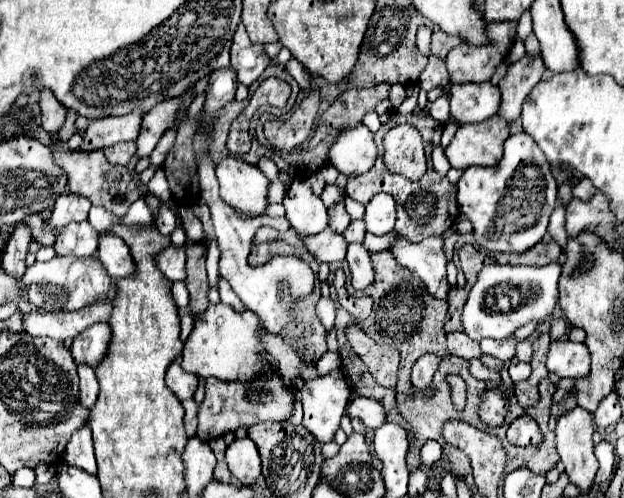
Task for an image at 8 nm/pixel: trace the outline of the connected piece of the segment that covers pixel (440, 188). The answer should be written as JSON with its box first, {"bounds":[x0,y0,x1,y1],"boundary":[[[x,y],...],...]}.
{"bounds":[346,143,458,243],"boundary":[[[426,143],[426,159],[428,159],[428,169],[426,169],[426,175],[420,179],[420,181],[408,181],[408,179],[402,179],[400,175],[394,175],[390,171],[386,171],[386,165],[382,161],[382,153],[378,153],[378,159],[374,163],[374,167],[366,173],[366,175],[360,175],[360,177],[350,177],[348,179],[348,185],[346,185],[346,191],[352,199],[360,201],[366,205],[366,191],[384,191],[384,193],[390,193],[396,201],[396,207],[398,207],[398,221],[396,221],[396,231],[402,233],[408,241],[412,243],[420,243],[422,239],[426,237],[432,237],[432,235],[440,235],[444,233],[446,229],[450,229],[454,225],[454,219],[458,215],[458,203],[456,203],[456,185],[452,185],[448,181],[448,177],[440,177],[434,167],[432,167],[432,149],[434,145]]]}

